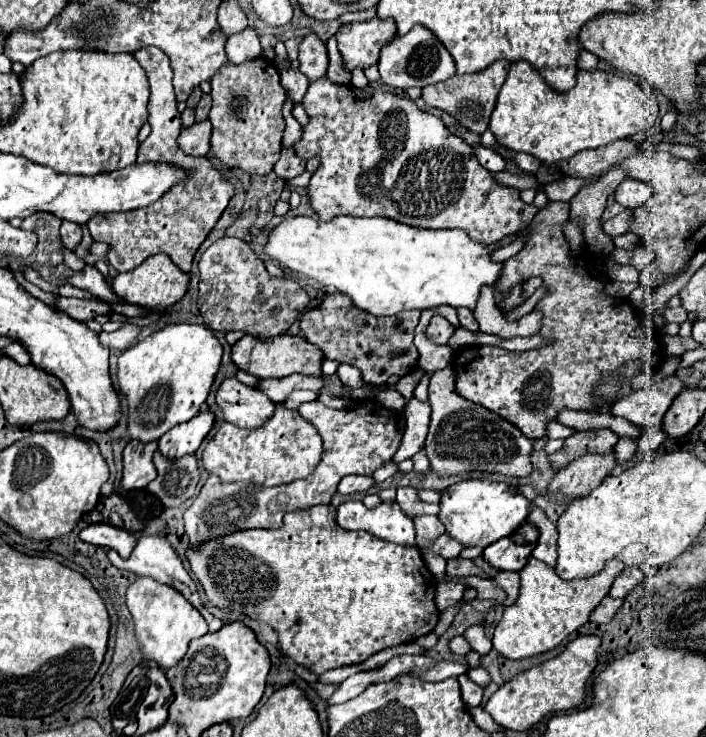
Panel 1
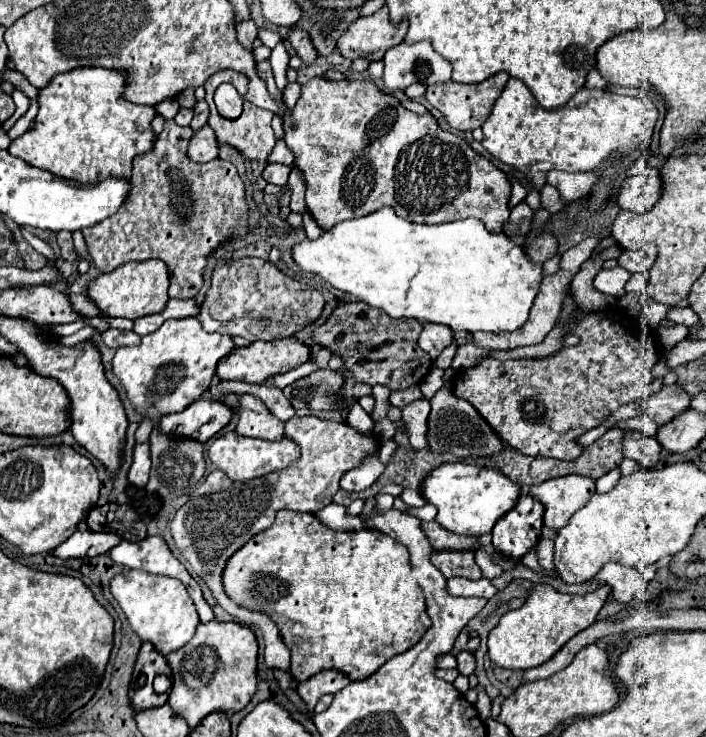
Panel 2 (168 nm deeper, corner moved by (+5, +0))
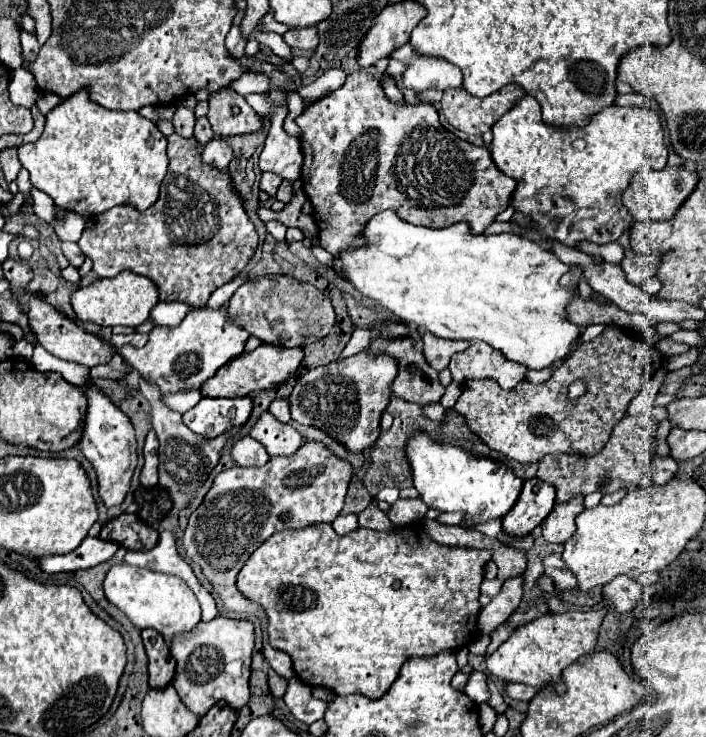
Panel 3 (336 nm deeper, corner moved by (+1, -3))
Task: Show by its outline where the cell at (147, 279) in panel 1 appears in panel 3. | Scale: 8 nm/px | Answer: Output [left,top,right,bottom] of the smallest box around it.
[71,272,159,326]

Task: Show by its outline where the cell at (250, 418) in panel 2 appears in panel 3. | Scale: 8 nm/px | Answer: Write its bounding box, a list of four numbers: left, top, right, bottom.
[251,412,303,456]

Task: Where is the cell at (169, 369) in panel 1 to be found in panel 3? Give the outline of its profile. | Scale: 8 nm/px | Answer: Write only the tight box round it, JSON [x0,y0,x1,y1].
[121,308,251,394]

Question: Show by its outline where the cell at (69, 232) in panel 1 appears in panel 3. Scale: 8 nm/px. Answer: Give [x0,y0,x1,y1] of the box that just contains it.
[63,242,85,268]

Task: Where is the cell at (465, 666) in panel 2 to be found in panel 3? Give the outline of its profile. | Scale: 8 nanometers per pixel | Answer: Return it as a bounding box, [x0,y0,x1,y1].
[465,672,489,704]

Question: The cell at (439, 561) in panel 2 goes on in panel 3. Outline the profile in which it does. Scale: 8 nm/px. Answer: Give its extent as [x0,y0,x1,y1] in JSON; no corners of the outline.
[237,522,493,698]

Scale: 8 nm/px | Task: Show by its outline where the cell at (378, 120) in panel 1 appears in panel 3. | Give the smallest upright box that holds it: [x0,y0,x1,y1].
[295,70,515,256]

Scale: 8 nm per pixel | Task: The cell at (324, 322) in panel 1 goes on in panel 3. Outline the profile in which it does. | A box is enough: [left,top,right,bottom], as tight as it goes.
[367,324,445,406]

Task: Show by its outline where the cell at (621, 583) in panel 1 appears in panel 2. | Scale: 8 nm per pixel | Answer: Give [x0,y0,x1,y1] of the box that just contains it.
[591,563,645,603]

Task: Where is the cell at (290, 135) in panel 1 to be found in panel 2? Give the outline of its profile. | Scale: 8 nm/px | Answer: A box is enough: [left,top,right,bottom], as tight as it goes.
[269,43,289,91]

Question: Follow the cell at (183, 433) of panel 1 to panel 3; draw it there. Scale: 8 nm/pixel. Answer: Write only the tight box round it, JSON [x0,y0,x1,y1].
[183,398,253,438]

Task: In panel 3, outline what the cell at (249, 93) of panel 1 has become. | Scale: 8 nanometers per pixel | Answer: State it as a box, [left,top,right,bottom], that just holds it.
[207,88,261,136]

